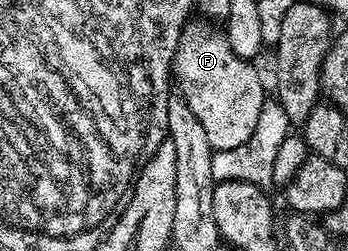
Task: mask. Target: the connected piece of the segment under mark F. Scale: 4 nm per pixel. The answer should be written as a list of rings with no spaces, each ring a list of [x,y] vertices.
[[[195,21],[189,22],[184,28],[184,34],[180,37],[180,44],[176,50],[174,60],[174,75],[180,78],[179,94],[186,97],[186,105],[190,105],[194,117],[202,129],[206,129],[206,137],[210,137],[210,145],[217,151],[237,148],[244,141],[248,141],[254,133],[254,127],[258,122],[259,114],[266,102],[264,96],[264,83],[260,80],[260,71],[255,62],[238,57],[234,49],[230,49],[230,41],[227,34],[211,31]]]

